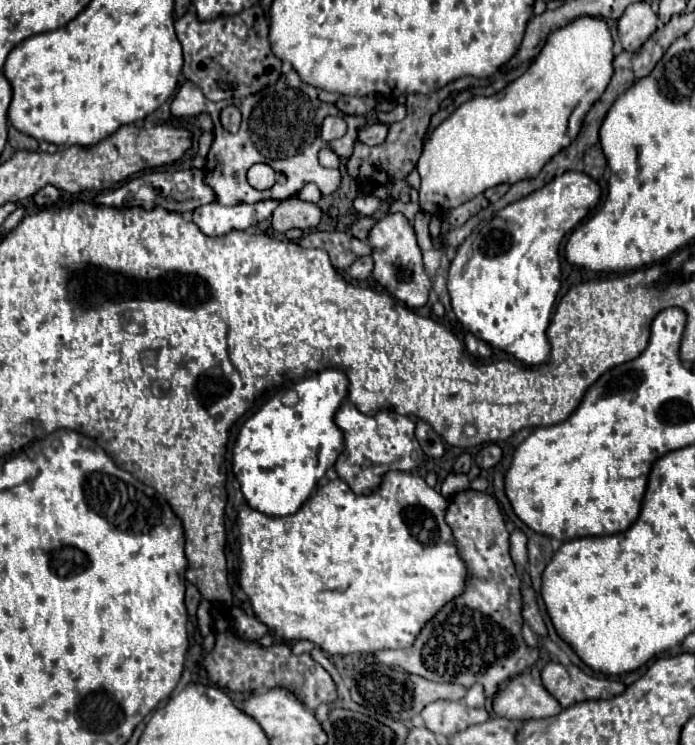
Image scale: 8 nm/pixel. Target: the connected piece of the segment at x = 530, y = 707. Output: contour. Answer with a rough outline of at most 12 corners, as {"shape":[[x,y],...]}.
{"shape":[[528,673],[494,695],[512,721],[554,717],[560,703]]}

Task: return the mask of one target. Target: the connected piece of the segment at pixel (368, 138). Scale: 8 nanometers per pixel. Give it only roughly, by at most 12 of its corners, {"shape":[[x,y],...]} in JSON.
{"shape":[[376,123],[360,129],[358,141],[380,145],[388,125]]}

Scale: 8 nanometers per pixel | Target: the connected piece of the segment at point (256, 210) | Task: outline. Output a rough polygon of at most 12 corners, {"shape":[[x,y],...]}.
{"shape":[[278,201],[194,209],[194,223],[210,237],[266,221]]}

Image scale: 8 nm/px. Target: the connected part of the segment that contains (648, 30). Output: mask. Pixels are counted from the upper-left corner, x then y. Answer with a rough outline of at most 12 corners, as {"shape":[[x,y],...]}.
{"shape":[[646,1],[628,5],[616,23],[624,51],[638,51],[656,31]]}

